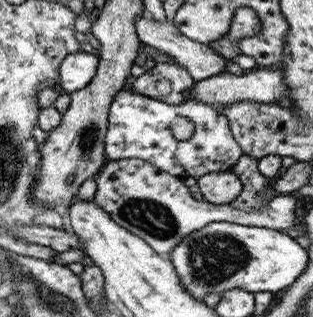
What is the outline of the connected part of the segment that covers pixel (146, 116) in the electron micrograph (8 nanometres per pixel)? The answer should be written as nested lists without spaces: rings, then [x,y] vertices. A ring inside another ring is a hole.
[[[127,90],[116,92],[110,102],[104,149],[107,160],[138,158],[157,170],[182,179],[197,178],[210,172],[230,171],[243,154],[228,129],[228,119],[208,104],[186,100],[172,105]],[[176,116],[186,116],[194,123],[194,133],[190,139],[176,141],[172,137],[170,124]]]

